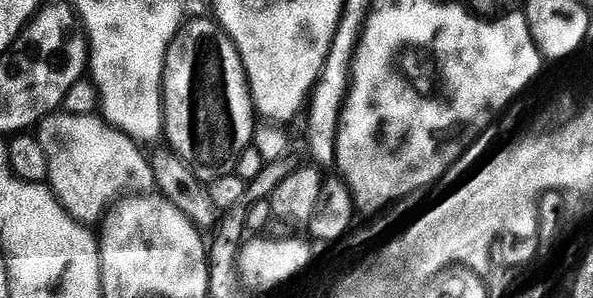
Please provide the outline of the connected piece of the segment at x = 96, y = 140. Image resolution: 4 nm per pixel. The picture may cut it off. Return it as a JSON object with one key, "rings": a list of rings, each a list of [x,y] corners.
{"rings":[[[50,115],[39,125],[39,139],[49,163],[48,187],[80,224],[100,225],[106,219],[105,211],[124,192],[145,192],[154,187],[155,168],[145,161],[144,151],[129,136],[110,128],[100,115]]]}

